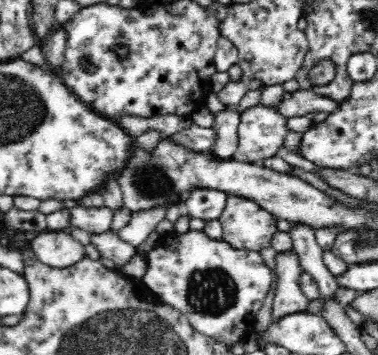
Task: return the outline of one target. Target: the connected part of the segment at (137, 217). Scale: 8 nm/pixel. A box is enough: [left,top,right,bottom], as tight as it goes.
[117,206,167,248]

